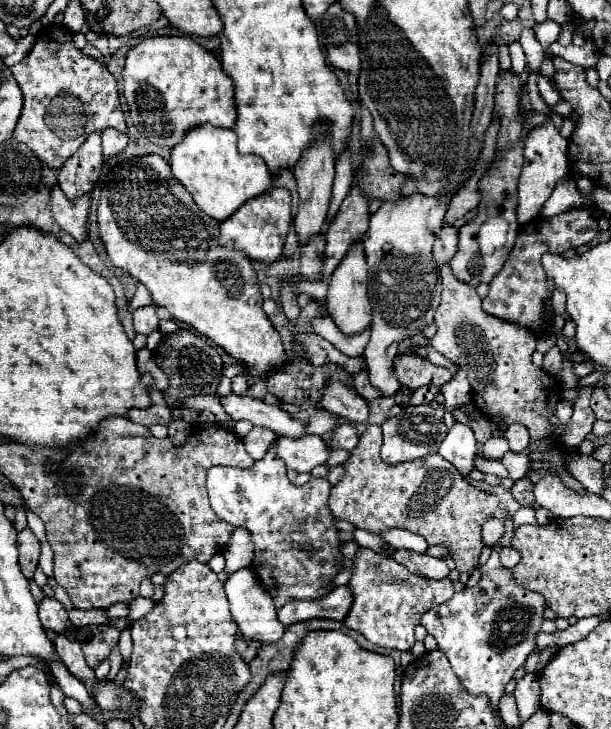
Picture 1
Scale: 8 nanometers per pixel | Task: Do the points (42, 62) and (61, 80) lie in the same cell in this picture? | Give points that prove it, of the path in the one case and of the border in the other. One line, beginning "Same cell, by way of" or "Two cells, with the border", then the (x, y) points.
Same cell, by way of (54, 69)

